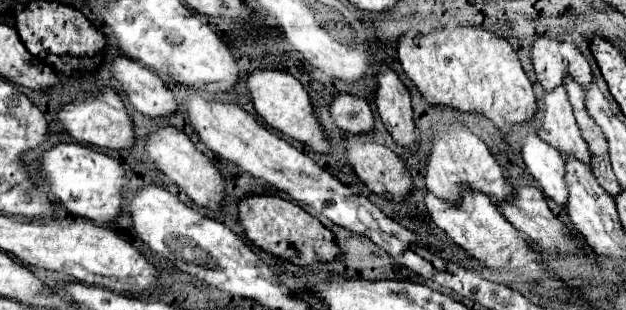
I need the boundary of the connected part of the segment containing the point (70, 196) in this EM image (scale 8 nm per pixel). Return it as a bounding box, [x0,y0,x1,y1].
[40,144,128,224]

